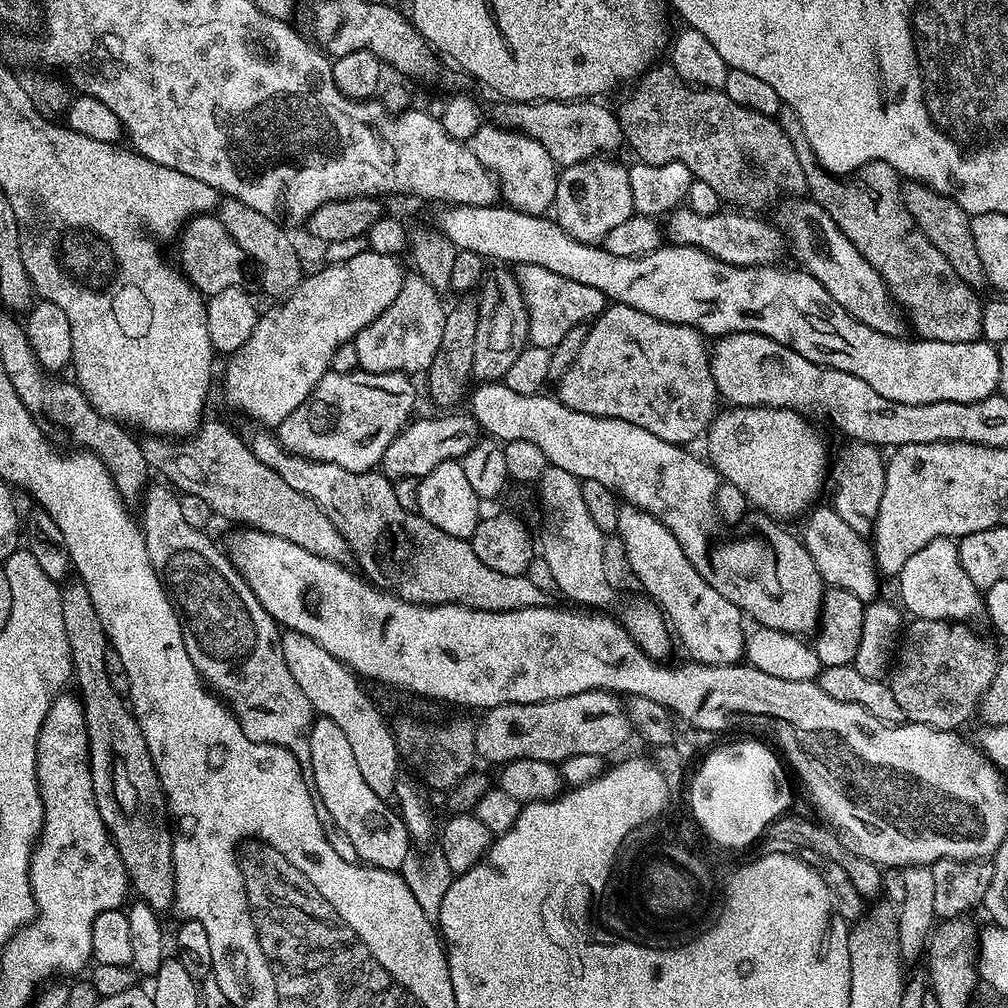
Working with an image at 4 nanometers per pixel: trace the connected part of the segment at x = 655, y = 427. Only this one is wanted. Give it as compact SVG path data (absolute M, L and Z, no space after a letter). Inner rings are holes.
M613 303L591 321L578 358L558 381L558 398L570 410L622 418L622 422L634 422L634 426L642 426L671 444L691 445L691 440L699 436L701 439L707 433L718 411L718 393L710 370L710 348L704 343L704 333L689 324L666 322L629 304Z

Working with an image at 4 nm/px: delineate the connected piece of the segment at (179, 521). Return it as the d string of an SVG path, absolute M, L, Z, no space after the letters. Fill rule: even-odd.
M159 483L143 493L144 509L140 516L138 514L138 523L144 534L146 554L150 554L150 566L154 566L180 623L182 642L186 646L186 654L190 654L190 662L194 662L204 683L223 697L231 708L232 715L251 740L278 744L290 750L290 754L294 754L298 762L302 778L312 781L314 770L310 762L310 734L314 711L283 661L280 650L281 633L276 621L261 606L258 598L254 598L250 586L246 586L231 560L222 551L221 545L219 548L207 536L207 531L186 522L181 511L181 497L167 483Z

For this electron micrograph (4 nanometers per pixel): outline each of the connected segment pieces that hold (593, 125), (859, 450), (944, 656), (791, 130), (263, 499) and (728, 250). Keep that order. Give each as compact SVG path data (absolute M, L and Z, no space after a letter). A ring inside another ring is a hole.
M588 98L539 102L504 100L493 110L491 119L503 127L514 128L534 138L534 142L538 142L542 150L550 154L557 166L577 164L593 156L615 153L612 151L622 144L622 129L617 113Z
M848 442L848 445L841 450L840 453L835 453L834 459L830 464L830 484L836 489L832 492L832 500L830 506L838 514L838 518L842 518L842 522L847 522L850 525L850 530L854 530L859 536L867 537L871 533L873 523L878 514L878 506L882 502L882 490L886 486L886 474L884 466L886 463L885 457L880 457L881 449L874 444L862 444L859 442Z
M913 619L905 627L888 676L888 685L905 717L915 724L926 724L944 731L959 729L971 715L974 716L985 690L996 673L998 655L993 644L974 632L963 621L944 619Z
M781 107L778 119L792 139L798 162L802 162L811 199L824 207L842 234L854 242L858 254L884 279L889 294L906 313L911 331L913 328L921 340L970 342L977 339L981 335L983 314L982 300L976 297L979 296L977 289L962 282L962 278L954 274L954 266L942 258L942 250L935 248L930 238L922 234L904 205L898 173L883 160L875 160L847 176L834 176L816 161L794 110Z
M205 419L195 432L183 438L145 435L140 440L140 449L149 469L156 471L157 468L165 476L161 477L173 489L179 490L184 496L193 496L194 499L200 500L209 513L217 512L228 520L238 520L241 523L239 525L254 528L258 532L269 532L278 538L286 538L294 542L294 546L302 546L302 550L310 550L310 554L318 554L327 560L344 562L349 559L348 544L315 502L306 498L306 494L298 494L298 490L286 486L286 481L277 472L270 470L270 466L258 462L246 440L234 429L227 428L220 420L207 420Z
M681 206L667 217L666 236L671 243L685 244L706 250L714 258L718 258L727 264L737 264L738 266L750 266L751 264L776 264L779 256L786 252L786 237L775 223L767 224L764 220L759 220L759 215L745 214L740 210L721 210L713 216L703 216L694 214L694 210L687 206Z

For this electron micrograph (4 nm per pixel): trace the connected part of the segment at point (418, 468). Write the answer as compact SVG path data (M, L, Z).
M453 411L451 414L436 414L429 420L416 420L405 424L395 438L386 446L378 468L389 480L407 480L430 474L434 466L443 460L460 460L481 439L480 423L467 411Z

